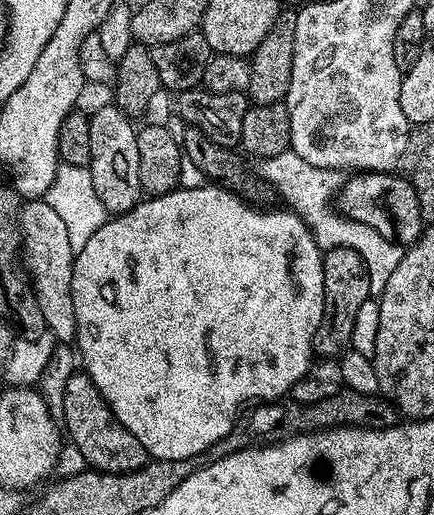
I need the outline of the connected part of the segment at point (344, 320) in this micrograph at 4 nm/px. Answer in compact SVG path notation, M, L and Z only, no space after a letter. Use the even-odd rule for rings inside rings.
M333 248L323 254L323 319L313 336L312 351L320 359L338 359L351 346L353 320L361 312L361 304L372 297L369 288L369 272L365 260L357 252L345 248Z

